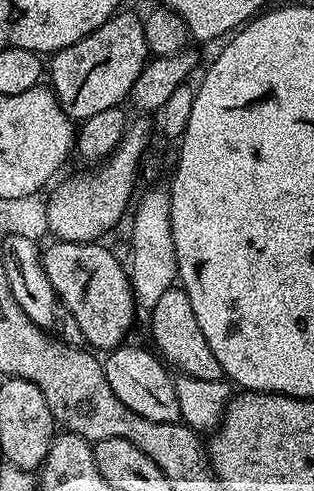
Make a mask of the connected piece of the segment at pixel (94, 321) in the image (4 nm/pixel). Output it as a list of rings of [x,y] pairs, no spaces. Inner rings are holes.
[[[57,240],[51,244],[43,246],[40,258],[59,304],[66,306],[70,315],[74,315],[85,342],[93,350],[120,348],[129,340],[128,332],[138,312],[136,298],[132,296],[129,270],[111,248],[103,249],[103,244]]]

